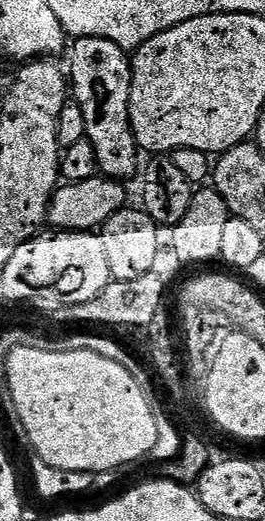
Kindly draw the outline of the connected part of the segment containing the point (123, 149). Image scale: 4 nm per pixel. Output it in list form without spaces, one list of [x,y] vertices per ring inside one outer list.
[[[76,38],[69,43],[65,58],[68,90],[78,105],[82,132],[94,153],[97,173],[115,180],[129,179],[139,164],[140,150],[130,130],[131,59],[127,51],[103,38]]]

